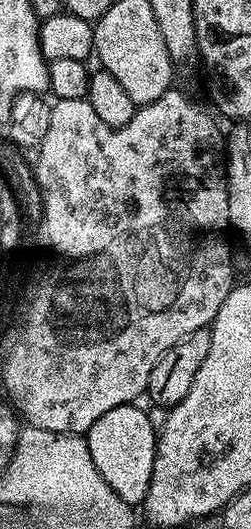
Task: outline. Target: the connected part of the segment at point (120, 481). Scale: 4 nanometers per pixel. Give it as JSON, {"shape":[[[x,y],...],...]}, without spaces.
{"shape":[[[130,403],[107,411],[107,415],[95,419],[87,434],[95,467],[99,467],[99,473],[107,479],[107,485],[131,507],[140,506],[145,500],[157,450],[158,430],[151,427],[146,410],[139,406]]]}

